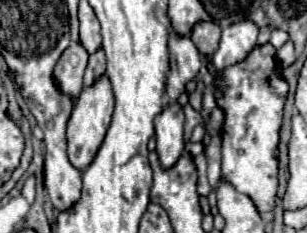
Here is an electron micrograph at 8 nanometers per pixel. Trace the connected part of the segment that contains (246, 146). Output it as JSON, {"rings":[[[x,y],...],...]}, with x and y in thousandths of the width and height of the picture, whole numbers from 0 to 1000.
{"rings":[[[883,189],[831,197],[831,215],[792,266],[726,300],[720,378],[733,378],[733,412],[707,429],[733,481],[733,532],[720,558],[720,773],[746,781],[772,824],[805,833],[831,867],[844,918],[863,927],[896,876],[902,618],[922,515],[922,446],[935,421],[935,352],[902,283],[896,206]]]}

